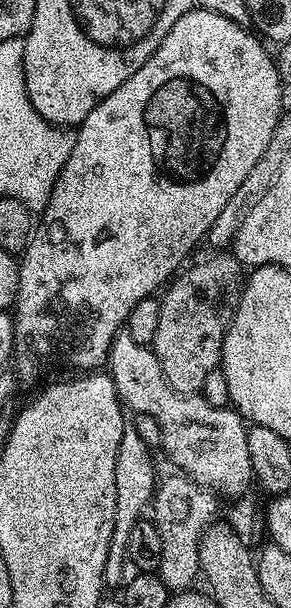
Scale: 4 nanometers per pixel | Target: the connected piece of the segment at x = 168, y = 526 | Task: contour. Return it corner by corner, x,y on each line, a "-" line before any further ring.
171,472
167,479
156,485
149,514
157,532
161,532
161,564
159,579
168,591
178,592
194,587
199,573
199,541
212,522
216,521
220,499
215,491
198,486
193,479
182,472

